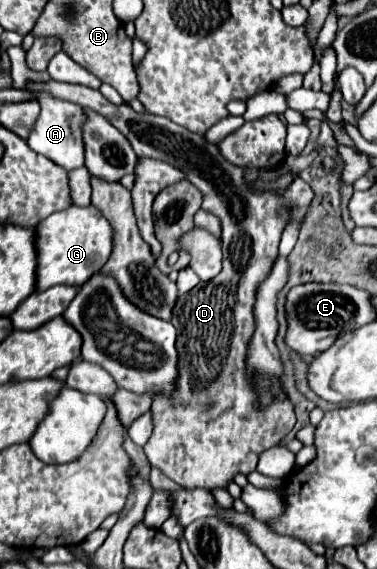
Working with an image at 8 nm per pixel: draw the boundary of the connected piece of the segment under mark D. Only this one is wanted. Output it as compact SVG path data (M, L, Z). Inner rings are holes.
M30 80L26 82L26 90L46 92L54 98L98 112L128 138L138 156L178 166L204 194L202 208L220 218L224 252L222 272L178 296L176 306L172 308L170 324L178 330L178 378L170 396L158 394L152 402L154 432L144 446L144 452L154 468L162 470L182 488L226 488L234 474L250 474L256 470L260 454L274 444L280 444L296 424L294 408L273 378L274 400L268 406L260 406L256 386L246 376L246 356L256 330L252 314L256 290L264 278L268 278L272 264L278 258L278 244L284 230L284 220L278 218L276 212L280 206L308 206L314 200L314 190L296 176L284 196L276 196L274 192L250 192L248 182L244 180L244 168L226 162L218 148L208 144L204 136L192 134L164 116L148 112L138 114L128 104L116 106L94 88L56 80Z

